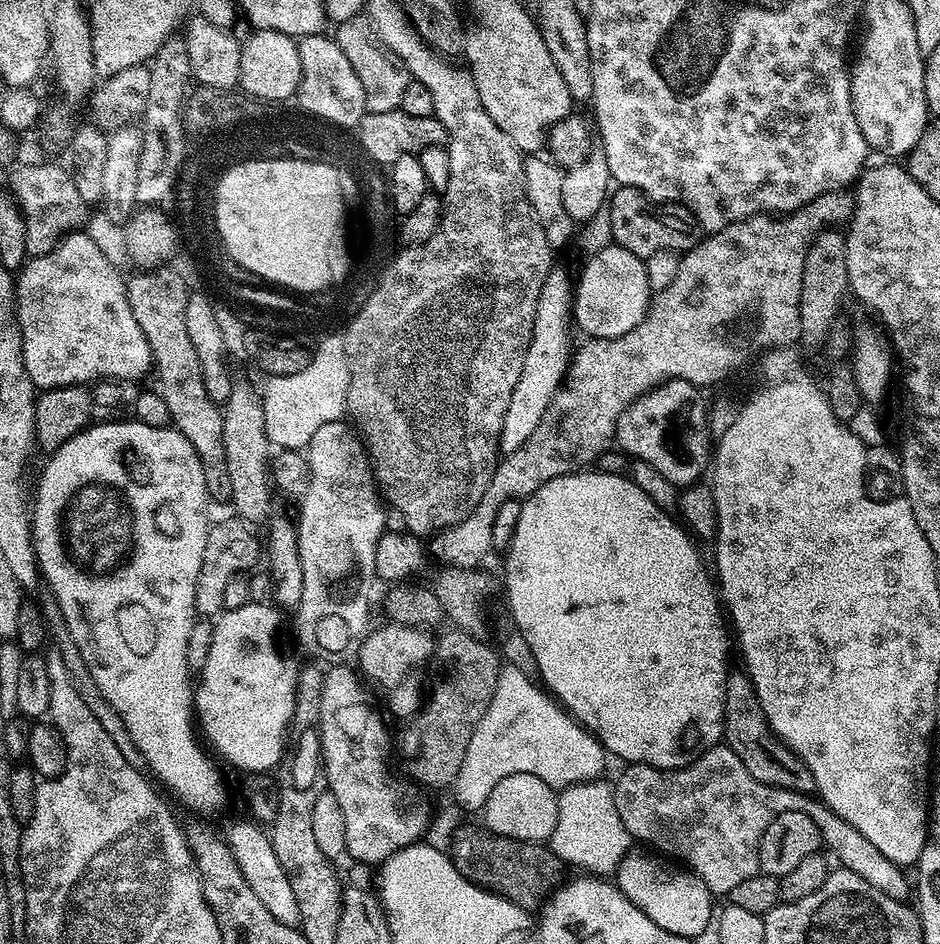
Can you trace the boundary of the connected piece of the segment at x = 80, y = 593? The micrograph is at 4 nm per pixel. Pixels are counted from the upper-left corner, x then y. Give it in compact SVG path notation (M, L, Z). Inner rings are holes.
M135 418L112 420L109 424L96 423L89 423L87 428L74 434L74 438L70 438L57 452L47 457L48 465L40 476L40 485L37 486L36 492L34 488L34 499L30 504L36 563L40 566L43 583L48 583L47 591L58 602L62 618L66 618L66 626L70 630L70 638L74 638L74 646L78 646L86 666L90 666L90 674L94 674L94 682L98 682L98 687L101 688L102 694L106 694L110 706L114 706L114 710L122 714L122 722L126 722L130 738L134 738L138 750L142 750L151 775L157 781L162 780L184 803L189 804L192 807L189 809L216 808L224 800L224 784L220 781L219 770L216 769L217 761L202 747L194 727L194 680L186 662L186 642L190 642L190 630L198 619L194 606L194 586L198 586L202 554L206 550L206 538L210 527L210 497L206 490L206 477L202 475L202 462L194 446L190 446L190 442L186 442L184 435L174 426L146 426Z

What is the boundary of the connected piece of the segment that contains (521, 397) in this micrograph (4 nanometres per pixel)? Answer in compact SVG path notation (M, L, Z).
M554 268L543 283L538 298L538 310L534 320L534 330L530 350L526 354L522 377L514 386L506 415L503 418L502 433L499 434L499 453L508 455L518 450L542 420L557 390L567 376L570 363L568 348L568 324L572 322L572 280L560 268Z

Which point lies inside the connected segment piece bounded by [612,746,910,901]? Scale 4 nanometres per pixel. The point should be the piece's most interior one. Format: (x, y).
(711, 814)

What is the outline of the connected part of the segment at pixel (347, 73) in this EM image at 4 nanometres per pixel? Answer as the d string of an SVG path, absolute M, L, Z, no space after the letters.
M328 34L302 36L298 40L298 54L302 62L299 107L319 121L335 125L339 129L355 129L366 111L362 81L358 74L354 74L354 66L350 66L346 54L342 54L342 46L338 46L338 42Z

